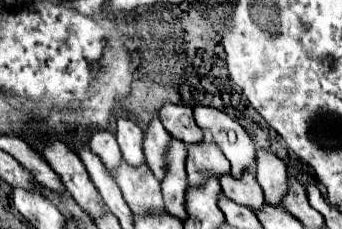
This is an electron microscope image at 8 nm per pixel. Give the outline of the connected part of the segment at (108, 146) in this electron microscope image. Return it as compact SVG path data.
M95 130L91 134L91 140L89 140L89 148L93 154L97 154L103 162L103 166L115 174L115 170L119 168L119 164L123 162L123 156L121 156L121 150L119 150L119 144L115 140L115 134L111 132L99 132Z

